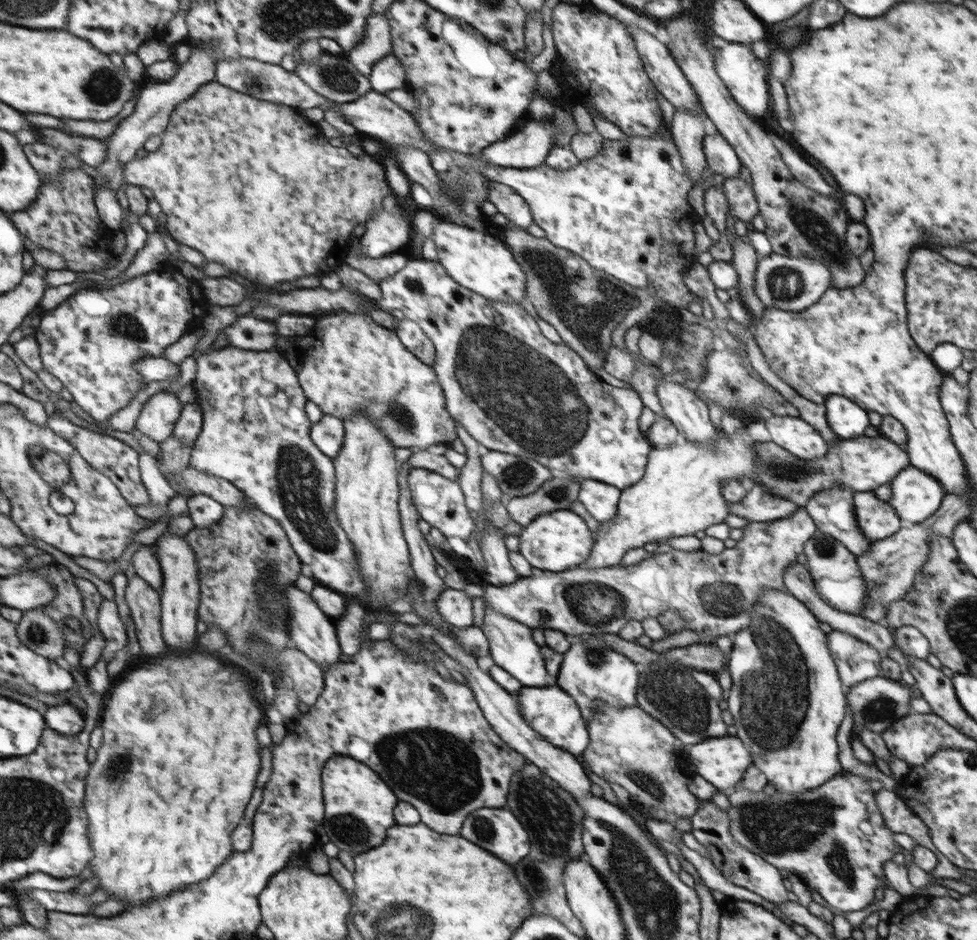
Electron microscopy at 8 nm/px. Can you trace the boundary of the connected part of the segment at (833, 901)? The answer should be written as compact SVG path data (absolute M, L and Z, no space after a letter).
M846 772L809 791L784 793L777 790L770 796L763 790L750 791L740 786L732 789L734 791L727 796L726 808L732 838L777 869L798 874L810 890L818 892L838 912L858 912L875 902L876 888L887 888L884 862L892 860L902 846L894 840L894 832L884 824L876 804L876 792L870 788L868 779Z

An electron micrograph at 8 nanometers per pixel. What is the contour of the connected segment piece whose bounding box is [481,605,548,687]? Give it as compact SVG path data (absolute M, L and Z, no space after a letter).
M490 605L484 607L484 621L482 622L482 633L488 639L490 644L490 655L496 665L506 669L516 680L522 683L523 687L545 687L546 685L546 668L544 668L545 658L540 646L534 642L532 632L527 624L522 621L510 618L496 611Z

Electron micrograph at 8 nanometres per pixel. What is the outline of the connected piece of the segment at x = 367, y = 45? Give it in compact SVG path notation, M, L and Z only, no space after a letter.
M386 12L373 13L373 16L369 17L365 37L362 43L359 43L353 51L348 53L347 57L362 76L369 79L372 66L390 54L393 48Z

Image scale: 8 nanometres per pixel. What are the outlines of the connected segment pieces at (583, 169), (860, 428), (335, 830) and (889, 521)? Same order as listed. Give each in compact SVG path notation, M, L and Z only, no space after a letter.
M660 130L647 137L625 135L622 139L605 139L601 150L592 159L579 160L578 165L568 170L554 169L546 164L529 169L496 167L488 163L478 165L476 155L452 150L442 151L441 154L460 168L478 168L482 176L488 176L494 183L511 186L528 202L533 222L546 232L545 238L558 248L578 254L594 270L606 272L634 288L656 288L660 305L663 306L676 309L687 308L692 302L701 303L701 298L694 295L682 281L698 256L694 236L696 214L688 202L692 177L675 142L668 136L662 136Z
M830 395L826 398L825 406L827 423L839 438L860 436L870 426L868 411L845 396Z
M348 755L335 756L326 763L324 780L327 817L323 827L330 840L353 856L380 846L386 830L396 825L392 812L398 800L394 792L372 768Z
M873 491L855 492L853 506L859 528L870 542L878 542L899 532L900 518L895 509L878 500Z

